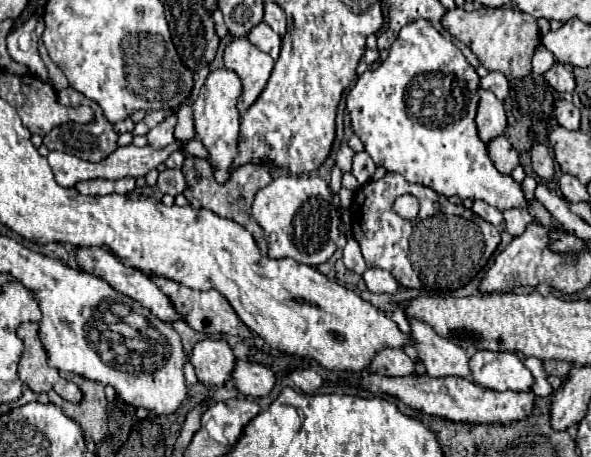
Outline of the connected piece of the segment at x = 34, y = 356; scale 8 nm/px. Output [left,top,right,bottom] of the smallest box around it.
[18,322,82,404]

